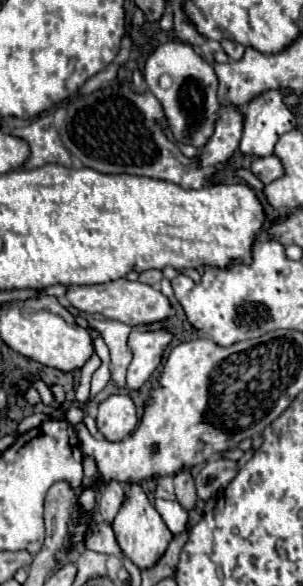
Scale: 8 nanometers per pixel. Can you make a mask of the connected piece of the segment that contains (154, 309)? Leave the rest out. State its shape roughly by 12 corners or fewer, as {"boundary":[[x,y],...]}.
{"boundary":[[125,278],[71,286],[79,312],[129,326],[175,314],[169,298]]}

